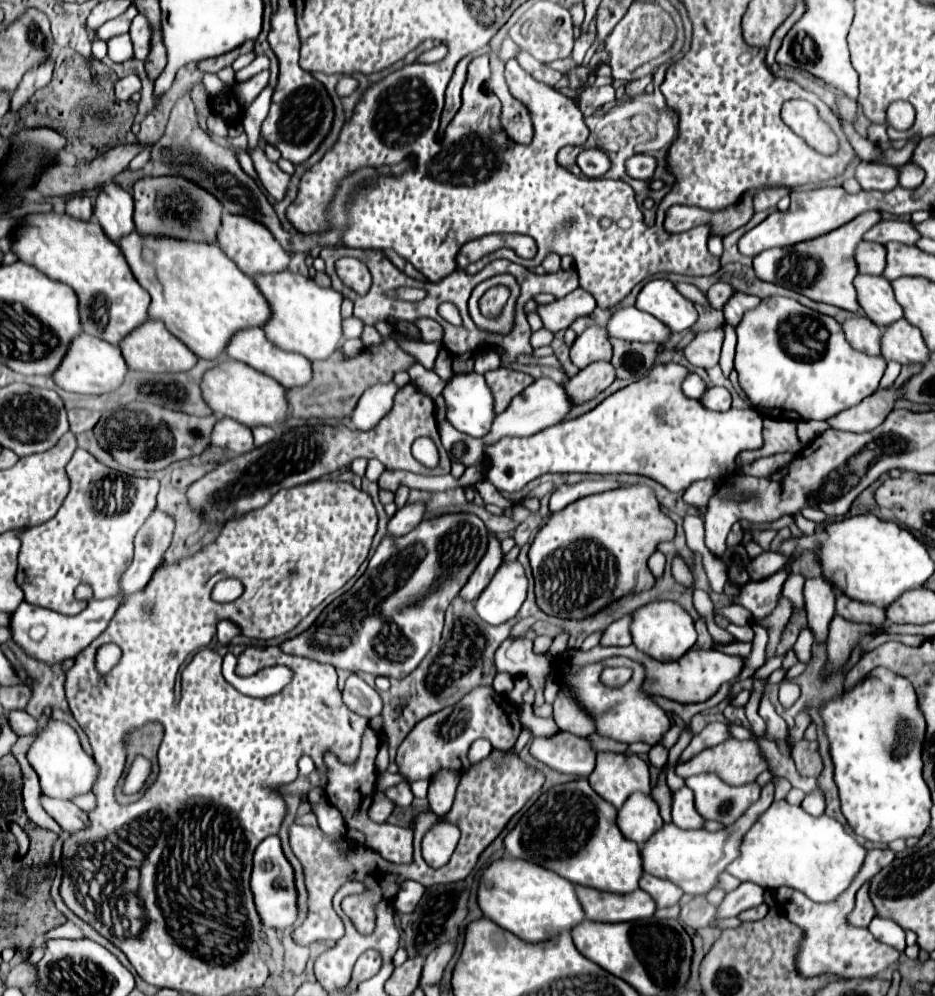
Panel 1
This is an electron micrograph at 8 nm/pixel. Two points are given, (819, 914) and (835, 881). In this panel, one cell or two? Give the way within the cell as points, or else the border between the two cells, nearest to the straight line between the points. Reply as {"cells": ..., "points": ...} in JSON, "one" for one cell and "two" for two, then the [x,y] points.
{"cells":"two","points":[[800,891],[816,903],[832,904],[839,900],[840,895],[843,895],[846,889],[850,888],[854,877],[860,872],[860,869]]}

